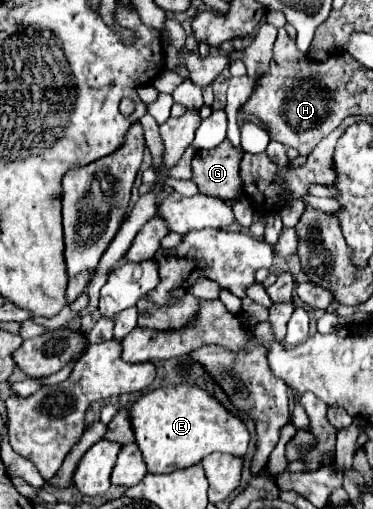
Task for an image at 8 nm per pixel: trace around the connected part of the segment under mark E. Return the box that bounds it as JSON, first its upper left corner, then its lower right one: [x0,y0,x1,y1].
[128,386,248,474]

